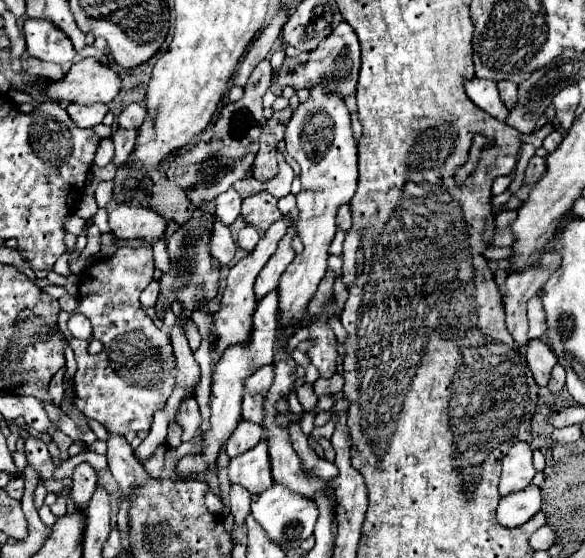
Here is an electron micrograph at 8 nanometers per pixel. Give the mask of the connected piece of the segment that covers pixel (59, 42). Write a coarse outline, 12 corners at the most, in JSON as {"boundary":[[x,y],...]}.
{"boundary":[[27,19],[27,53],[63,65],[77,55],[47,19]]}

